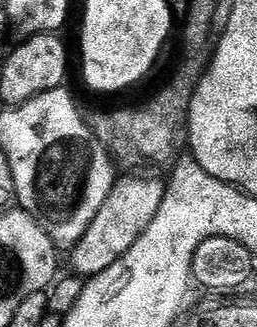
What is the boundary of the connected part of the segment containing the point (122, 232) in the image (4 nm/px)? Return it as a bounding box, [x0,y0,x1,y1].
[70,176,165,279]

